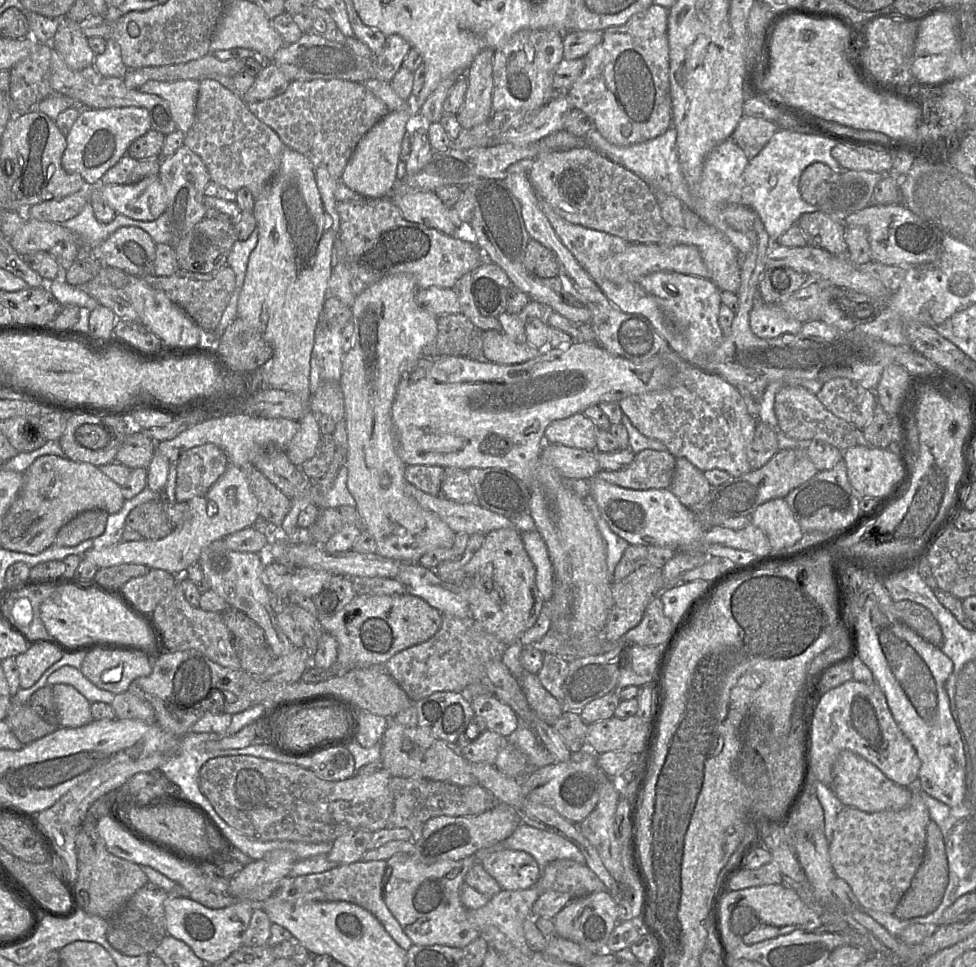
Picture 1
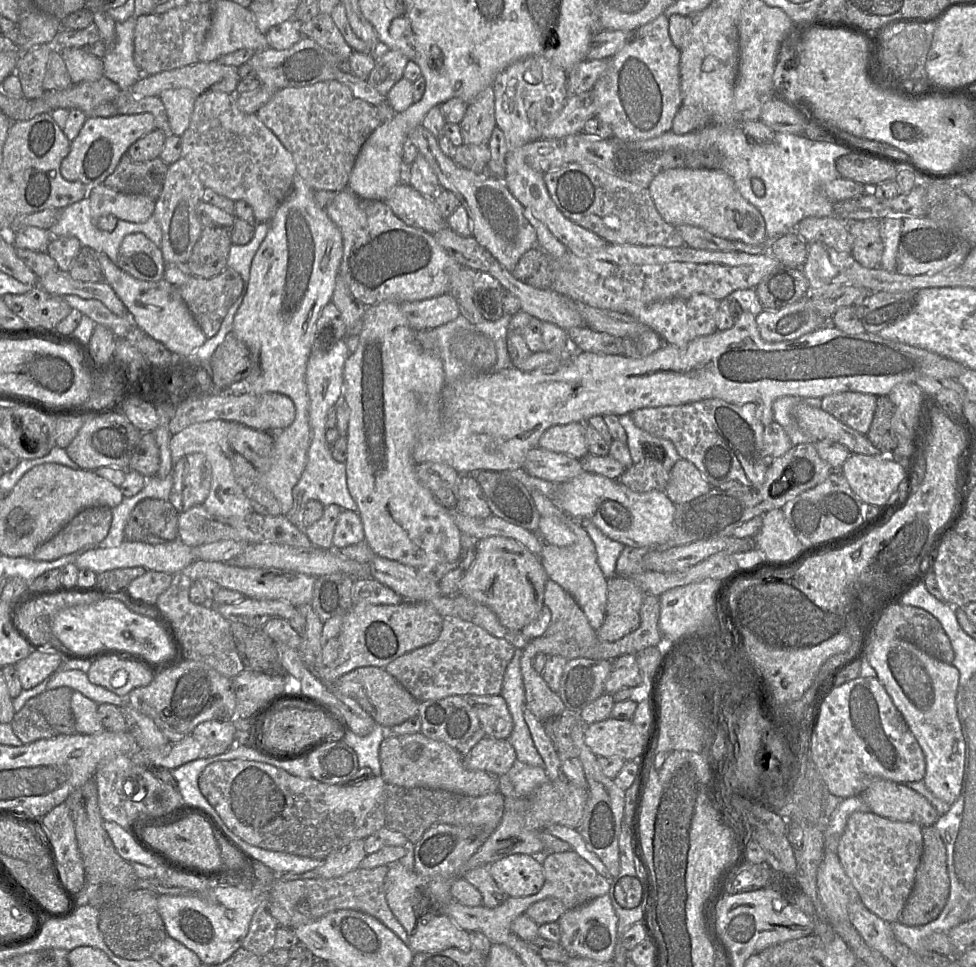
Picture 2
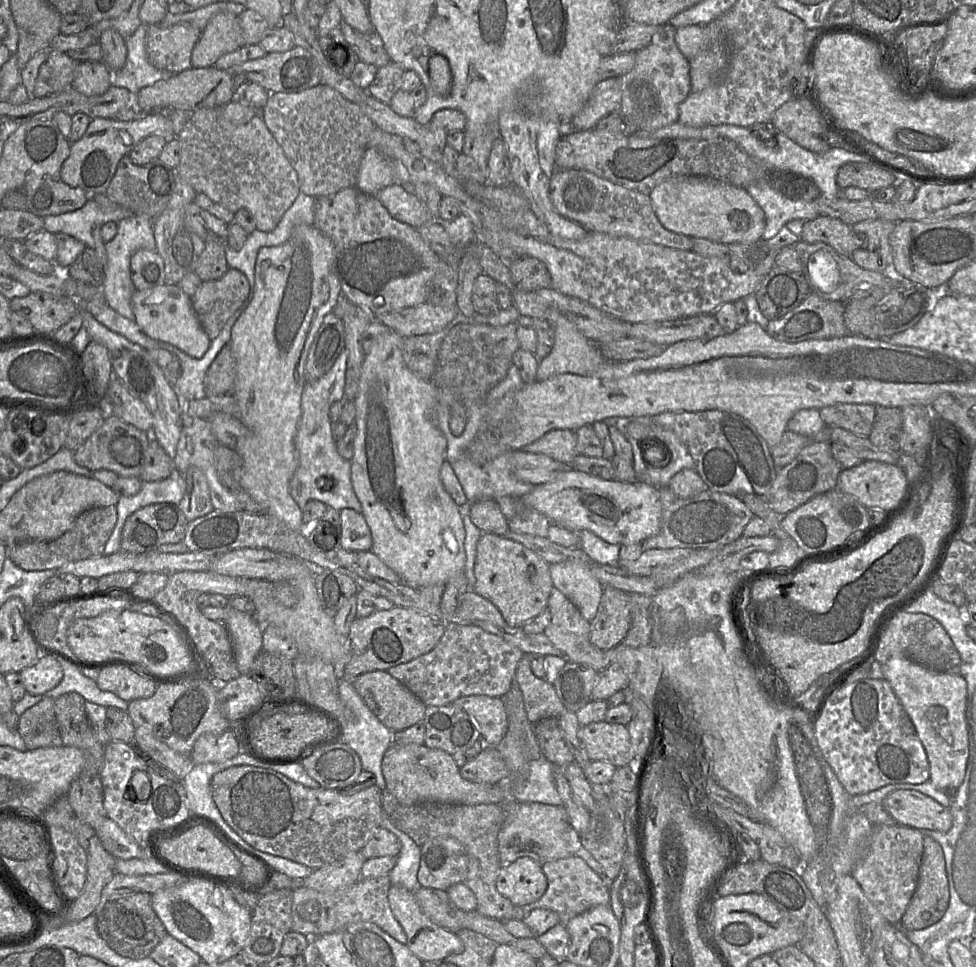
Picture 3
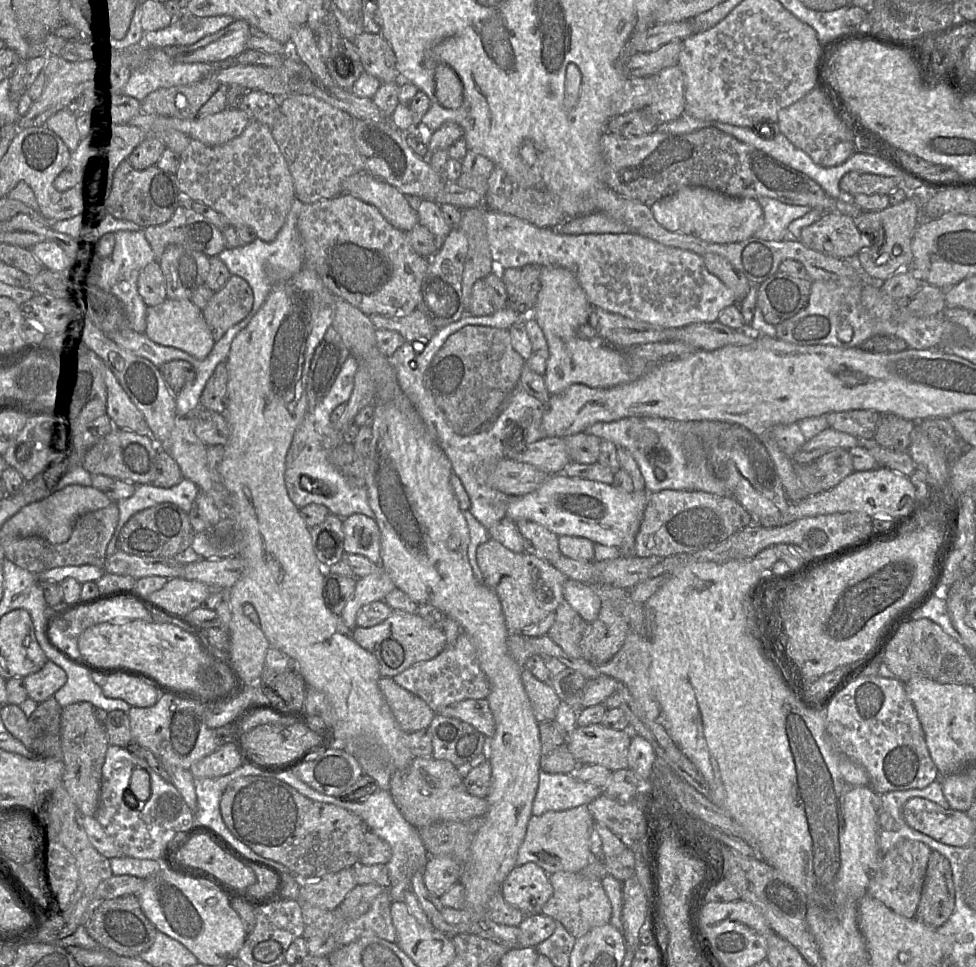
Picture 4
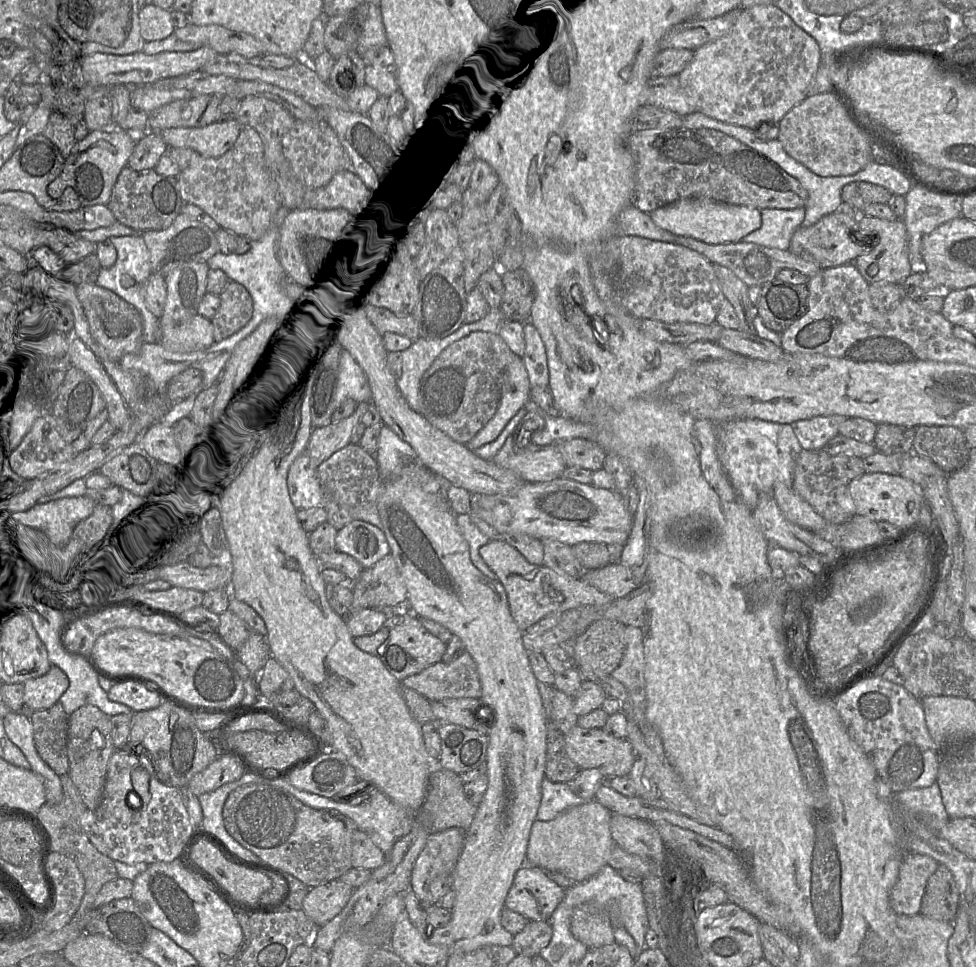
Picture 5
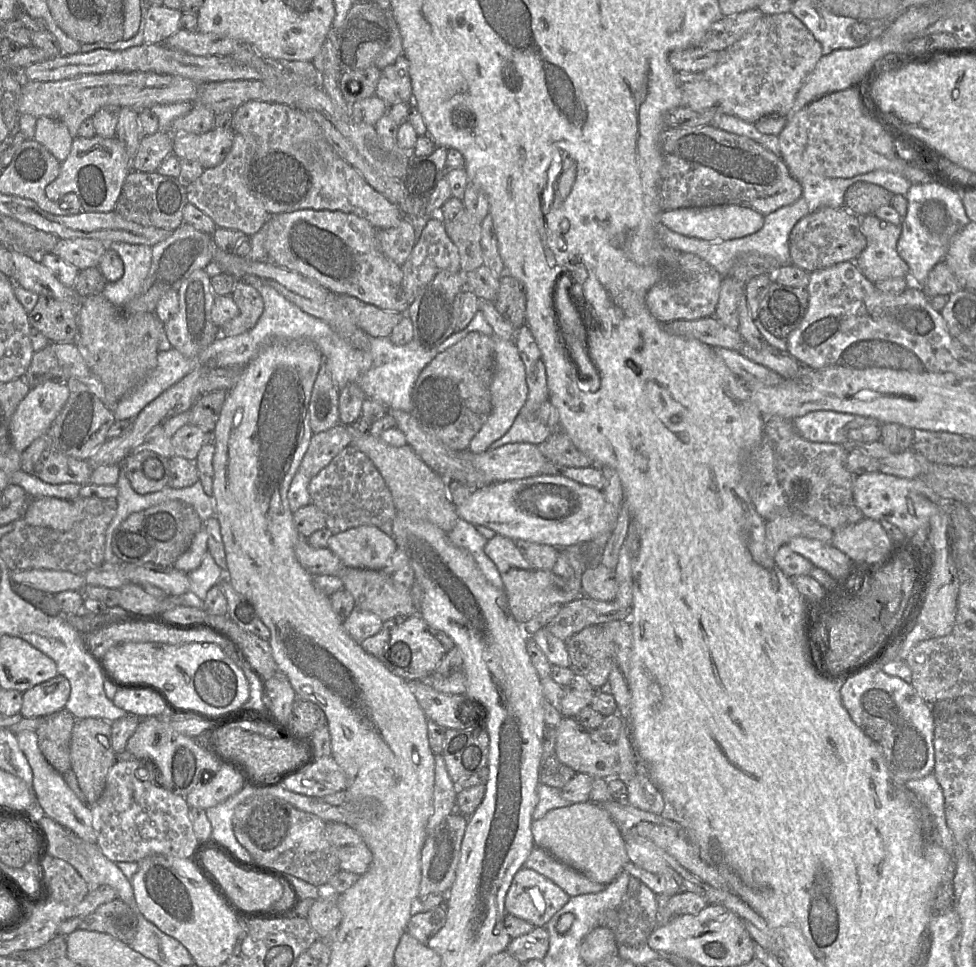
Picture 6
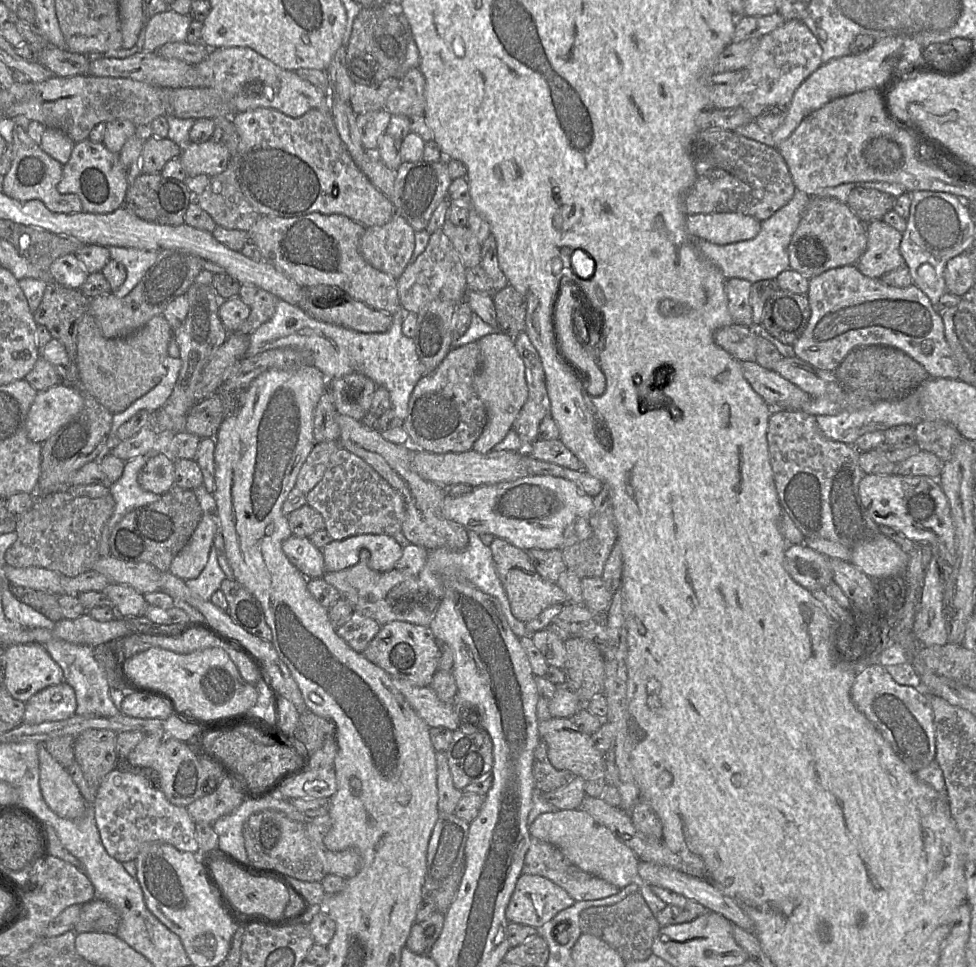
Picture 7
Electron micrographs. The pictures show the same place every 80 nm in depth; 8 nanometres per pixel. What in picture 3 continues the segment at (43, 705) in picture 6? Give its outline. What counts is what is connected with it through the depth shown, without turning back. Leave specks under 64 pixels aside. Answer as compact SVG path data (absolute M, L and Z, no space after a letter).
M41 653L35 665L19 673L26 692L32 695L44 695L55 688L63 678L63 670L58 659L45 653Z

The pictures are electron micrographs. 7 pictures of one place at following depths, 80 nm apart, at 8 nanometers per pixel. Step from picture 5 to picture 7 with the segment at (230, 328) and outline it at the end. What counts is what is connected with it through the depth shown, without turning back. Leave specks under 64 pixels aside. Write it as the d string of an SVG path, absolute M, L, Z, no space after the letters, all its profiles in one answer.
M240 284L238 296L249 306L250 314L237 332L249 335L271 319L275 312L278 297L250 284Z

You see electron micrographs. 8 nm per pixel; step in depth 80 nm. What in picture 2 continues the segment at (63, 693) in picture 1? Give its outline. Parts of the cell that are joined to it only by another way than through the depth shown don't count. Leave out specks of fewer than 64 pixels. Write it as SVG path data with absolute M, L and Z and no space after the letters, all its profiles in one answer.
M73 690L71 709L75 718L76 733L93 735L105 730L99 715L98 704Z

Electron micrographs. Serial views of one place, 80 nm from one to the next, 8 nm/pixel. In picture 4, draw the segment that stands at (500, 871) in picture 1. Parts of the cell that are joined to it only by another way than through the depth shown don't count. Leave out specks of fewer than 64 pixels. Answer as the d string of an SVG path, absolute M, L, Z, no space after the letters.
M533 862L516 865L500 887L504 900L525 915L540 913L551 898L553 887L549 874Z

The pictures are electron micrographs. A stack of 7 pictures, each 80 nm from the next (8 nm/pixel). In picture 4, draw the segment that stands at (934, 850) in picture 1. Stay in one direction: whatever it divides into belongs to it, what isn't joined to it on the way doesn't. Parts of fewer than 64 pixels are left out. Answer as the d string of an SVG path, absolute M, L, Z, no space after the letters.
M931 851L915 918L926 926L937 928L953 913L955 892L948 860Z

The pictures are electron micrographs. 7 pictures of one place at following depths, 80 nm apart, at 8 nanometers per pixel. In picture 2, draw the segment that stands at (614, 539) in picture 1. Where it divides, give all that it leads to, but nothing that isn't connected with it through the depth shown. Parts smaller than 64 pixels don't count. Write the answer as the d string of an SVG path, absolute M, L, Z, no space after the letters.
M582 520L581 526L594 544L597 564L604 577L608 580L616 576L616 563L625 546L607 537L589 520Z

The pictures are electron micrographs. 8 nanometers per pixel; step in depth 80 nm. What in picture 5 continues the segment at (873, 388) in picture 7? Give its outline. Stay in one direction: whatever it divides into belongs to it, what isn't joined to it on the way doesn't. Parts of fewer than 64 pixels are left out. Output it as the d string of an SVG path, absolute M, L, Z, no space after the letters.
M872 336L853 345L842 358L856 362L895 364L915 359L912 349L902 341L888 336Z

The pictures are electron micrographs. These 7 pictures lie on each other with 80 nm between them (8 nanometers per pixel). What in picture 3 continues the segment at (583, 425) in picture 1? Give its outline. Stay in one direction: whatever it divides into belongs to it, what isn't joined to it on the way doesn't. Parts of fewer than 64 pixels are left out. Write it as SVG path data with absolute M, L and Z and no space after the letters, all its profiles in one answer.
M569 429L551 430L522 450L544 454L567 465L579 455L576 433Z

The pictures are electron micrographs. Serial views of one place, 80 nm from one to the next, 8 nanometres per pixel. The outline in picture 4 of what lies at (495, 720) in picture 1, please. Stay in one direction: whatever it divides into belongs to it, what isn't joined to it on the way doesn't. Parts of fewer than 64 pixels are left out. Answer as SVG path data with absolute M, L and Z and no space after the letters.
M487 698L464 699L443 707L439 714L466 722L488 738L495 734L495 721Z

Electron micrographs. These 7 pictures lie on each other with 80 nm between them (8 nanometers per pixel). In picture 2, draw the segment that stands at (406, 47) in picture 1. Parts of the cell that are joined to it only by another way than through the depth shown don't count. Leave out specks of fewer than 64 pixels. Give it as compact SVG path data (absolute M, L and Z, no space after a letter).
M385 48L375 58L375 66L368 82L380 94L387 96L390 89L403 77L408 58L397 50Z

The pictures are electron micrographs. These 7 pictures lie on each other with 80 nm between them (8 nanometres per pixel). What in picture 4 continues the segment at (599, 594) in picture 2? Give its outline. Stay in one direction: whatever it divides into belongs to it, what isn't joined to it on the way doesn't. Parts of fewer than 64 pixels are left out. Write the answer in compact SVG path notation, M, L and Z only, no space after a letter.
M567 579L563 585L564 600L582 617L586 623L594 621L601 609L602 601L591 585Z

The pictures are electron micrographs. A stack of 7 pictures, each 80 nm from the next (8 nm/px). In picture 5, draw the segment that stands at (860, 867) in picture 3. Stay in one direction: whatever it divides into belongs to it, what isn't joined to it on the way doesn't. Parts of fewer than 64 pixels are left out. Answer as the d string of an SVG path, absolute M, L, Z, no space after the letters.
M909 853L905 856L889 896L890 906L898 915L920 914L928 880L938 866L928 855Z

